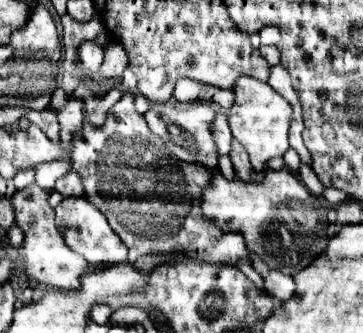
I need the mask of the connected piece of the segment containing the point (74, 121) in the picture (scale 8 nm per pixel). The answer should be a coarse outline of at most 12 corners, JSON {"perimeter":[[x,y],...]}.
{"perimeter":[[81,102],[57,114],[63,142],[81,129]]}

